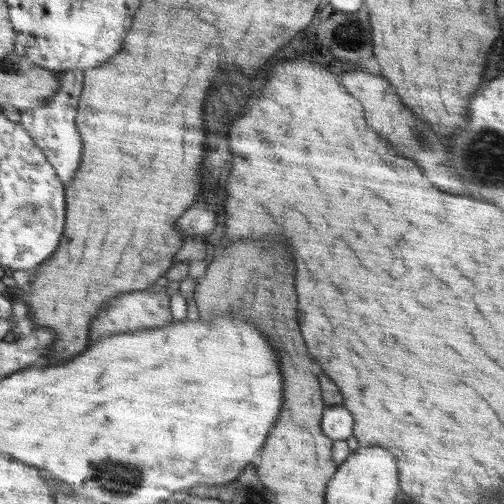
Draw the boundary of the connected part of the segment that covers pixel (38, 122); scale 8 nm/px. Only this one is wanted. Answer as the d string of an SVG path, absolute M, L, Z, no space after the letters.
M78 69L64 70L60 71L58 76L60 76L60 88L56 90L56 95L51 97L44 107L22 111L20 124L44 153L47 162L56 168L60 180L68 183L72 179L72 174L76 173L76 168L80 164L80 154L82 154L82 138L78 133L75 120L85 82L85 72Z

